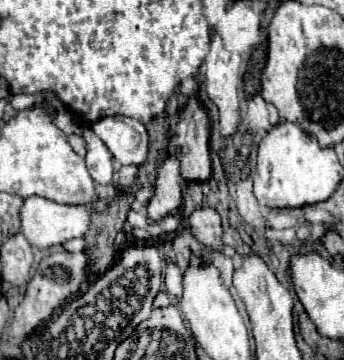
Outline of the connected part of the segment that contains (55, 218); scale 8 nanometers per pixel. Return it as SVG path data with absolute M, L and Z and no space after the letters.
M27 197L19 211L19 219L21 219L21 233L25 235L25 239L37 249L47 249L51 245L61 245L69 239L83 237L83 233L89 229L91 207L61 205L43 197Z

